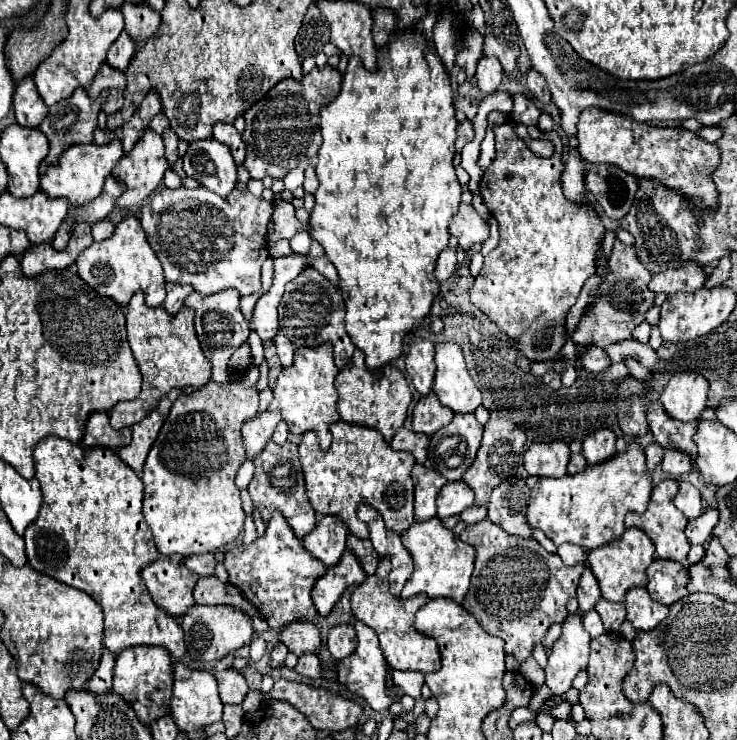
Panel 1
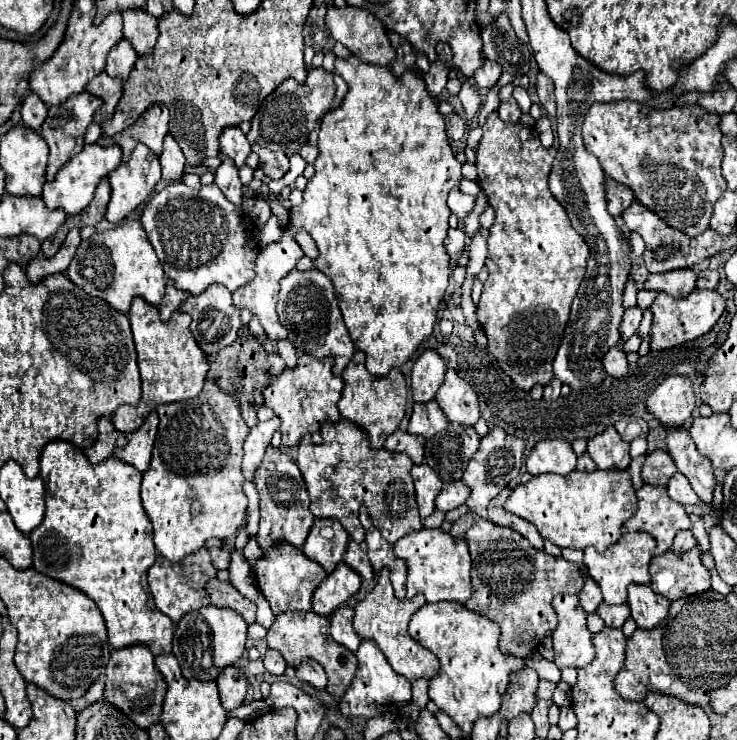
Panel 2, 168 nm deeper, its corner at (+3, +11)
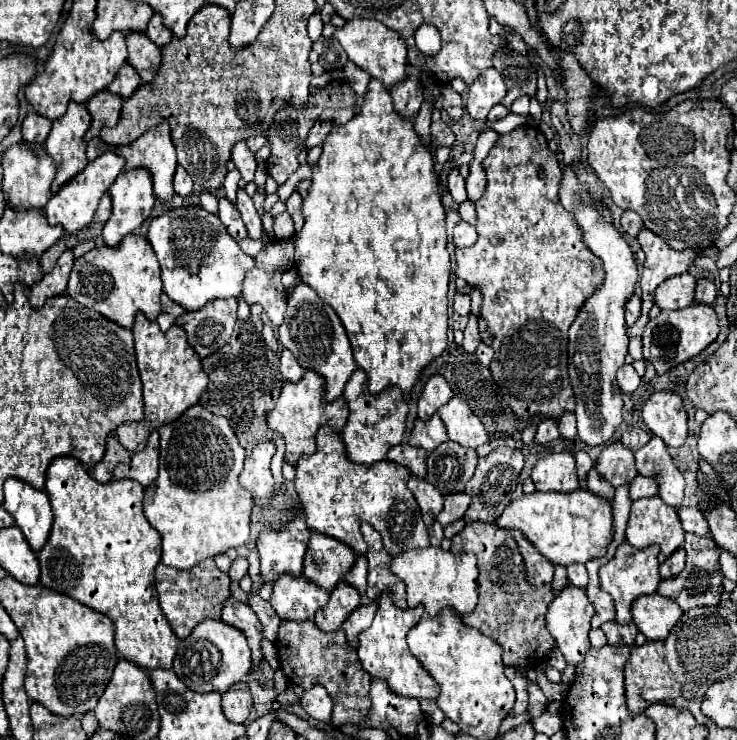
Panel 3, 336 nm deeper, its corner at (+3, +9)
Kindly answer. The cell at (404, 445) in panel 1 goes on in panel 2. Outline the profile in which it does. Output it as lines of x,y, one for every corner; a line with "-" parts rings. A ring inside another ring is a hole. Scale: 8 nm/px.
396,430
386,438
384,448
404,452
412,458
414,464
422,464
424,462
424,442
426,442
424,436
416,436
416,434
410,434
410,432

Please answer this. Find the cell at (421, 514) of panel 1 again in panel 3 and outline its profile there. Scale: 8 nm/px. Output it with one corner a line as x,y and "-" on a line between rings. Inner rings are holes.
410,478
408,490
414,494
426,526
432,526
444,506
444,496
434,486
428,486
426,480
420,480
420,478

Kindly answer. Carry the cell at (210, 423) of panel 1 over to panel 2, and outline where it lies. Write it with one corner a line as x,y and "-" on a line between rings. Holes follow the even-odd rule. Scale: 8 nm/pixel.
206,380
198,398
164,404
158,408
160,426
154,440
150,468
142,472
142,506
154,528
154,544
158,554
168,560
182,560
186,554
196,552
208,538
228,538
244,524
248,498
242,490
242,442
248,426
242,420
240,402
236,396
224,392
214,380

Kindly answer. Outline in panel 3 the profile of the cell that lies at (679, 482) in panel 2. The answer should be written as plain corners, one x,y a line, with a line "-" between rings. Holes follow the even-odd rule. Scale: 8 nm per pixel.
660,438
652,440
634,452
638,474
654,478
658,482
658,496
668,504
678,508
684,498
684,478
672,462
667,446

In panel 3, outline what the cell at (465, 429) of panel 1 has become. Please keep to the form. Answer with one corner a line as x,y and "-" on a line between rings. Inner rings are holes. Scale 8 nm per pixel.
448,440
428,456
426,480
444,496
458,494
464,492
464,486
472,478
476,464
478,456
474,450
464,450

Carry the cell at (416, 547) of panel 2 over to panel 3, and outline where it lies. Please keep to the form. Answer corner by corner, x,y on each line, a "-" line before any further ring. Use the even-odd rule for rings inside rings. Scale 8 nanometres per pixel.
428,546
420,550
408,550
408,554
392,558
390,570
406,586
408,608
416,608
422,602
430,618
444,608
452,608
458,616
466,616
474,612
478,604
478,568
474,554
452,554
442,548

